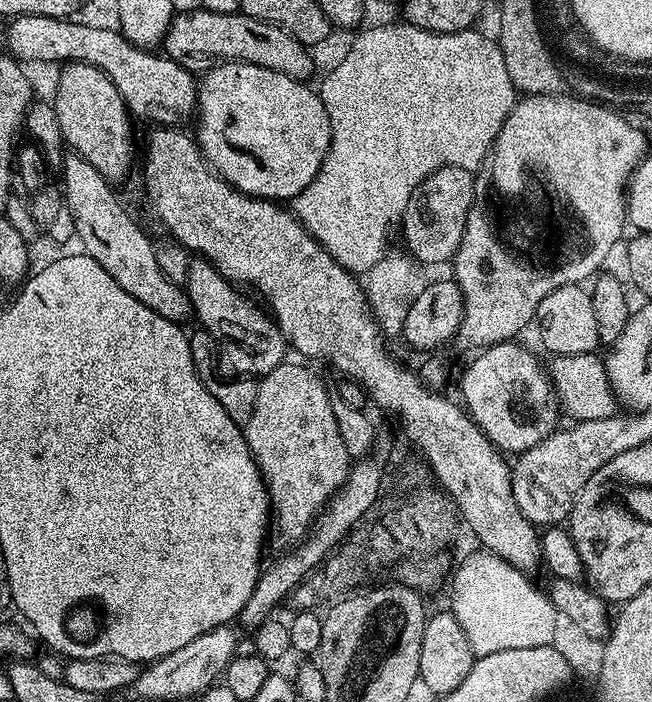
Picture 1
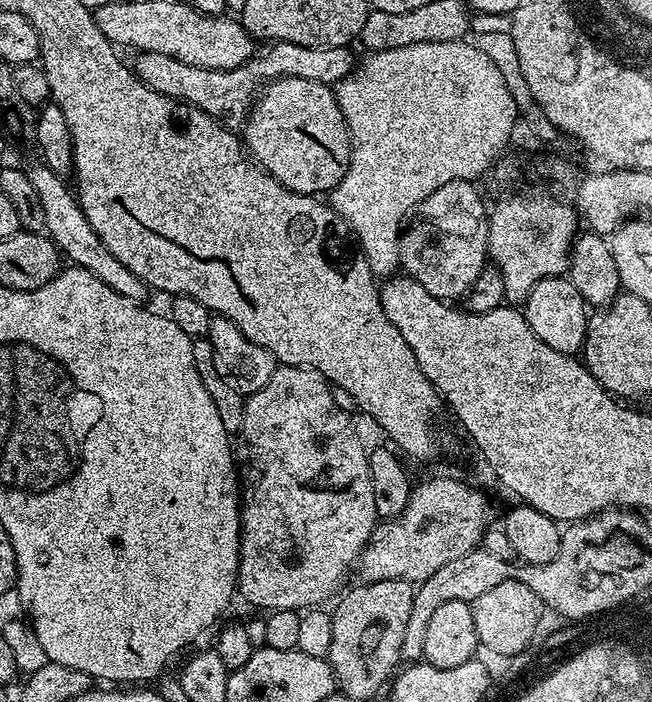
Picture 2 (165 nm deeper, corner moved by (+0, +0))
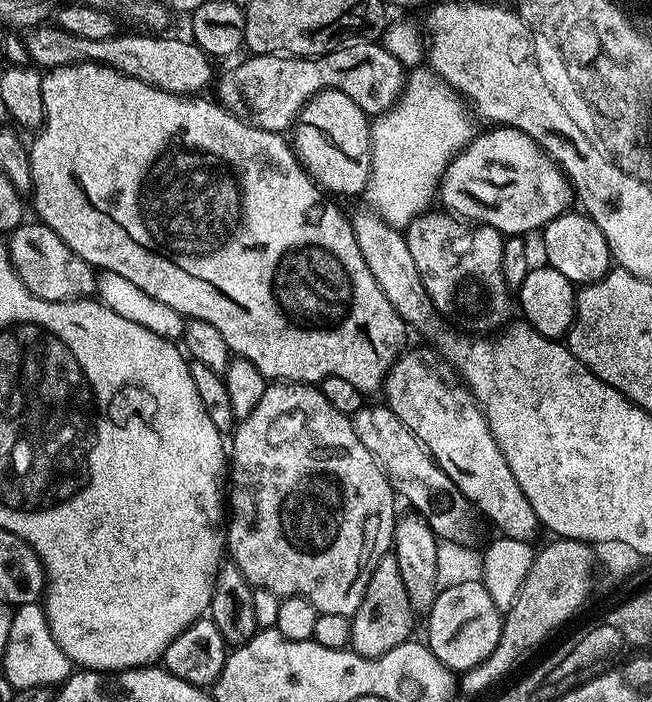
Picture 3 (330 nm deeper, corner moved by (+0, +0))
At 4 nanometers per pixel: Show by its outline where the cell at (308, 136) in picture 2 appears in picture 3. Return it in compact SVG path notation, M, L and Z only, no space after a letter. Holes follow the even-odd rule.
M333 88L320 92L308 101L308 105L300 113L300 119L294 125L295 132L294 151L300 163L307 168L309 176L323 189L329 193L337 192L340 196L356 196L359 192L361 195L367 189L372 173L372 125L368 113L360 109L354 98Z

